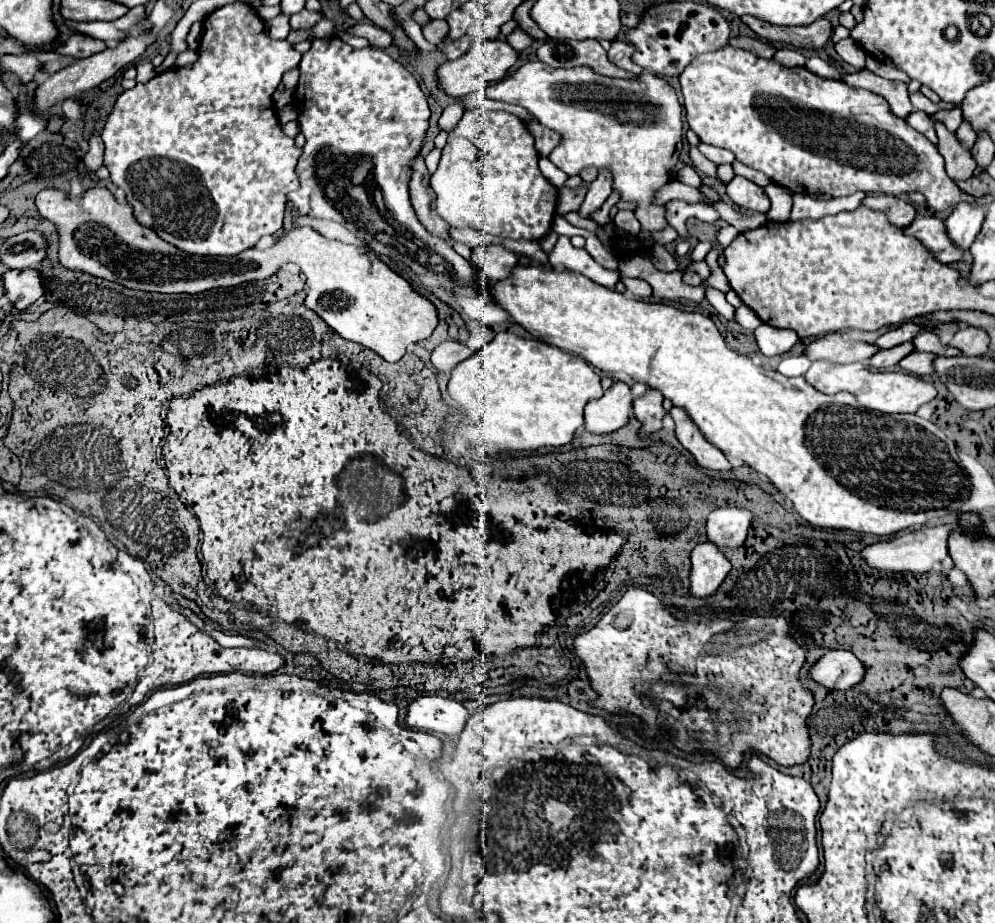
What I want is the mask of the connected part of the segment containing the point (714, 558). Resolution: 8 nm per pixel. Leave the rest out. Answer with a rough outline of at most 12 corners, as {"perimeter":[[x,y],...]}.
{"perimeter":[[698,544],[692,554],[692,598],[718,590],[730,562],[714,544]]}

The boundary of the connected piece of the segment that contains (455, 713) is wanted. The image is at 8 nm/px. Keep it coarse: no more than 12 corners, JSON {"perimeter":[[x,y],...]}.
{"perimeter":[[416,696],[406,726],[460,734],[468,710],[440,696]]}

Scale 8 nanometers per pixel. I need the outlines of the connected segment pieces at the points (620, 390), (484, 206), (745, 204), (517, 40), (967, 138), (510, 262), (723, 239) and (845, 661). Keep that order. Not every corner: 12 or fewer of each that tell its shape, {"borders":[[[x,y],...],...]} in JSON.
{"borders":[[[614,382],[586,404],[584,426],[610,434],[628,424],[632,394]],[[464,112],[430,178],[452,228],[540,240],[554,188],[508,112]],[[742,176],[726,186],[726,196],[738,208],[766,214],[764,190]],[[522,28],[506,36],[516,50],[528,48],[534,40]],[[966,122],[956,130],[960,144],[968,150],[976,144],[972,128]],[[502,246],[472,250],[471,262],[492,282],[512,274],[514,252]],[[734,226],[718,230],[718,242],[722,246],[732,242],[740,232]],[[830,650],[810,678],[830,690],[848,690],[864,664],[848,650]]]}

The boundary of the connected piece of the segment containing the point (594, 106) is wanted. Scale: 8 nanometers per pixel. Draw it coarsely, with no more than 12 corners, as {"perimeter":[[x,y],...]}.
{"perimeter":[[526,62],[488,96],[560,134],[568,176],[612,172],[640,250],[668,226],[674,88]]}

